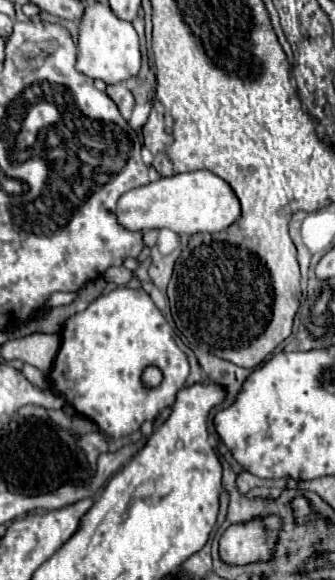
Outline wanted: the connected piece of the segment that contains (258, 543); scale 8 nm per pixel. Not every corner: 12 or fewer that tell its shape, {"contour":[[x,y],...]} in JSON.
{"contour":[[278,518],[230,526],[220,538],[222,560],[268,560]]}

